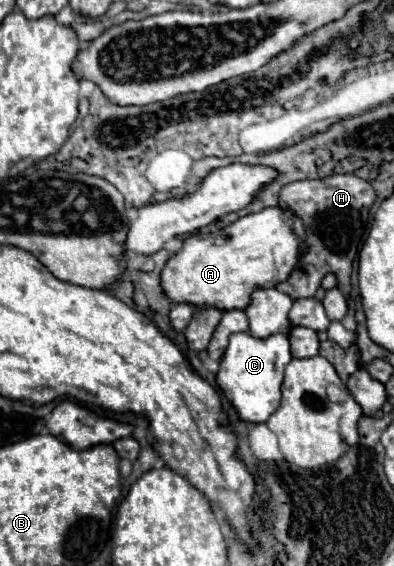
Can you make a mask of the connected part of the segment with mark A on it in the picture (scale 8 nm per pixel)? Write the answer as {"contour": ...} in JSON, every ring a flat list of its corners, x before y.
{"contour":[[268,207,244,215,236,223,224,227,222,235,194,233,162,269,160,285,164,295,172,303,188,303,196,309,244,309,254,289,274,287,290,275,304,247,302,233,302,221,282,207]]}

